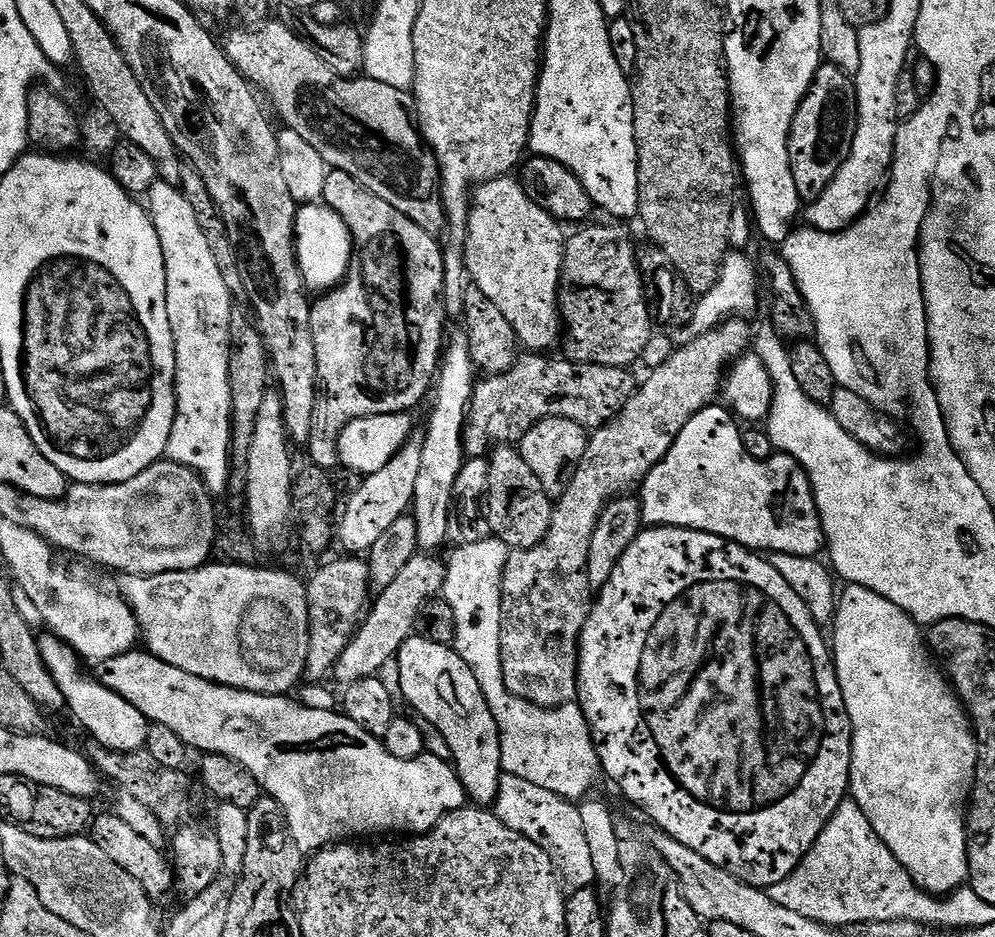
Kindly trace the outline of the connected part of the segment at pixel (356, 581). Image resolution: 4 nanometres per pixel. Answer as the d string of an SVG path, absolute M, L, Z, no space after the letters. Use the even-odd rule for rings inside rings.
M344 558L324 564L312 577L307 577L308 617L312 641L306 658L304 680L316 684L333 675L342 650L351 642L353 634L362 623L362 617L370 604L368 565L360 558Z

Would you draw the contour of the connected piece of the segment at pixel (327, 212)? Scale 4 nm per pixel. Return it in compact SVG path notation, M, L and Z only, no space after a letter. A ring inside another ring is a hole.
M317 202L297 207L296 261L305 289L312 294L323 294L339 286L348 273L352 264L352 232L339 214L327 204Z

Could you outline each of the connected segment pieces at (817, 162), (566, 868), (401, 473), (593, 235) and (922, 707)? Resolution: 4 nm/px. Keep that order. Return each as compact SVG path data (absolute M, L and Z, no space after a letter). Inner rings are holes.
M821 63L810 90L794 114L788 135L790 170L794 174L794 186L798 186L801 201L818 199L826 186L834 182L838 170L842 170L842 162L846 162L854 146L854 134L859 121L855 79L838 66Z
M504 774L500 778L494 811L498 819L510 826L510 830L518 830L526 838L530 838L530 842L542 846L542 850L550 854L563 887L568 892L577 892L596 884L590 845L582 830L582 814L573 801L563 800L558 794L536 786L526 778Z
M423 435L409 436L400 453L394 458L390 458L390 462L386 462L386 466L382 466L382 470L378 470L372 476L365 476L359 481L360 489L349 498L345 508L343 505L342 515L338 520L338 544L348 551L345 553L367 553L379 536L411 509L414 485L418 482L418 469L422 467L423 445Z
M624 226L616 227L620 228L581 227L576 230L581 232L567 237L564 246L564 273L560 276L560 314L566 333L563 355L579 364L628 368L643 354L652 336L654 316L636 265L638 248L636 252Z
M857 584L847 585L839 593L836 606L836 619L830 632L830 651L836 666L838 686L842 686L842 698L846 702L846 710L850 714L852 723L852 769L850 770L851 799L870 818L870 826L874 826L874 834L890 846L894 858L902 862L902 866L912 875L917 886L925 892L933 894L947 894L965 887L968 880L968 829L966 827L966 809L970 803L972 785L976 778L976 733L973 731L972 721L965 711L961 699L950 683L949 677L938 667L933 653L930 651L925 633L921 625L905 614L894 602L882 598L882 594L874 594L874 590L863 588Z

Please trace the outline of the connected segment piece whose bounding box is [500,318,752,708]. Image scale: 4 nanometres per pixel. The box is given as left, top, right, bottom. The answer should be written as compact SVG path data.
M744 318L727 319L720 327L713 329L712 332L694 338L689 344L679 345L675 349L677 352L673 356L666 357L645 380L642 380L635 394L630 398L630 402L626 402L623 410L610 422L606 422L601 428L595 429L589 435L586 454L582 454L582 462L578 462L578 470L574 470L574 478L566 486L564 493L555 501L550 530L546 534L546 538L542 538L542 542L538 542L538 546L534 546L533 548L509 551L506 570L502 578L502 638L500 639L500 657L502 658L502 674L506 682L506 690L510 690L510 694L514 694L526 702L534 702L543 708L560 708L563 704L571 704L576 700L576 675L578 674L578 666L580 665L580 631L582 630L582 626L586 624L586 618L590 614L594 603L594 590L590 586L590 578L586 574L586 562L590 558L590 538L594 538L594 530L598 526L598 518L602 514L604 507L613 498L623 497L625 494L631 493L628 491L632 487L635 489L637 486L643 485L644 479L650 474L650 470L654 470L654 466L658 462L662 462L662 458L666 458L670 446L674 446L674 438L678 438L678 434L682 434L682 426L686 426L686 422L690 422L690 418L694 418L694 414L698 414L703 408L707 408L709 404L713 403L721 395L722 385L726 379L728 369L749 351L748 343L752 340L752 328L747 322L749 321Z

